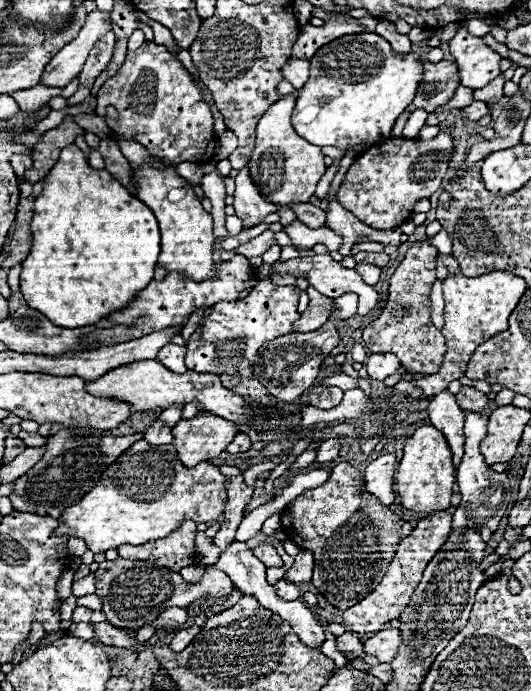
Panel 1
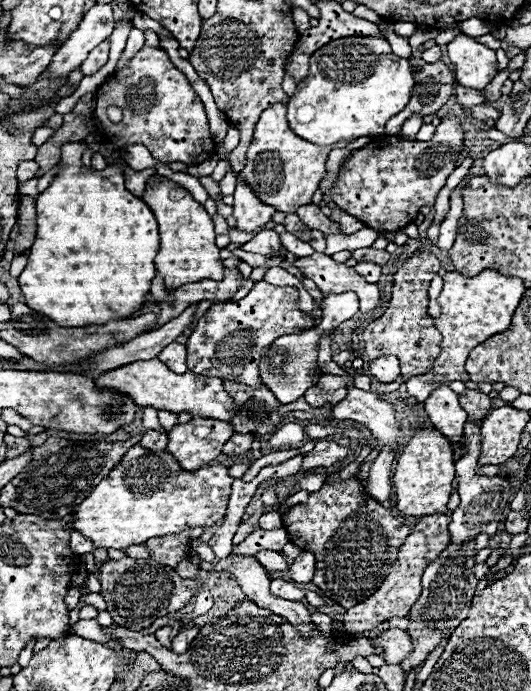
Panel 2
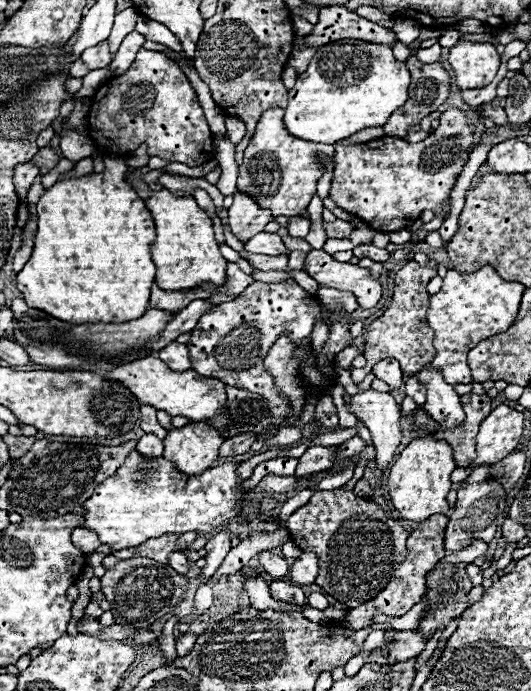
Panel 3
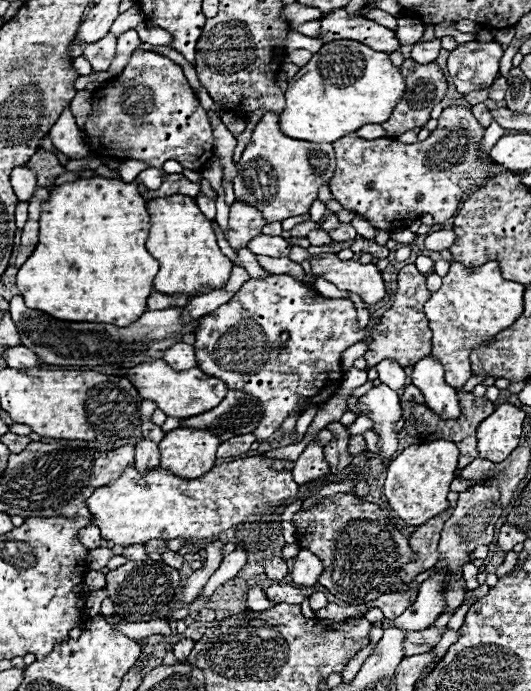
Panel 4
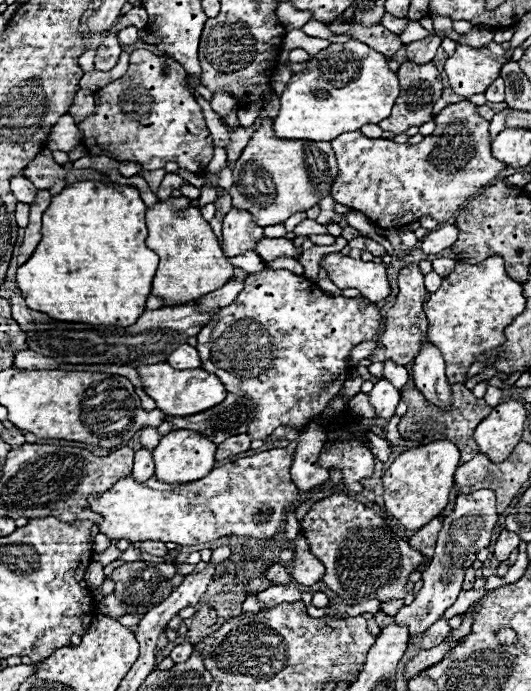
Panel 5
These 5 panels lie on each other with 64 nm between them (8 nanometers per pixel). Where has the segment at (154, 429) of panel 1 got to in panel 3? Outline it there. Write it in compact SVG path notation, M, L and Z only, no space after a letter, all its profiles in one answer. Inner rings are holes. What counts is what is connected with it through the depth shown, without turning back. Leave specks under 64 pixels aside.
M144 434L140 440L138 440L138 446L136 450L142 454L142 456L160 456L164 452L164 442L156 436L156 434Z

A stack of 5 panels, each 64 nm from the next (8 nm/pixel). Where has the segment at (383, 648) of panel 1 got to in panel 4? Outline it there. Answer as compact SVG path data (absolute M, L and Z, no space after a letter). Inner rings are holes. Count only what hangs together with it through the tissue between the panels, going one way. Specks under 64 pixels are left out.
M436 626L426 628L424 632L406 632L404 638L404 656L416 656L432 650L440 640L440 630Z

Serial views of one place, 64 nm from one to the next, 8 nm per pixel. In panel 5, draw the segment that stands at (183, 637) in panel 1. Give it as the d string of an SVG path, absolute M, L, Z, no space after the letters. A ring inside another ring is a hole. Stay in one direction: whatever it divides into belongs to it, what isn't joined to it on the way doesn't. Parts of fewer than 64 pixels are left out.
M184 642L184 644L178 644L172 652L170 652L170 658L174 660L174 664L182 664L182 662L186 662L188 658L190 658L190 654L192 654L192 644L190 642Z

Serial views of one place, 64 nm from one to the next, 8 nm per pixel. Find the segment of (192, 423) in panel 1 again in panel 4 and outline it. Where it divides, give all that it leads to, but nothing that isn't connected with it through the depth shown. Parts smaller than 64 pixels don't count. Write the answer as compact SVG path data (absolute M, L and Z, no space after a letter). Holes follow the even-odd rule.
M178 428L168 432L160 446L160 466L180 478L204 476L216 460L220 438L202 428Z

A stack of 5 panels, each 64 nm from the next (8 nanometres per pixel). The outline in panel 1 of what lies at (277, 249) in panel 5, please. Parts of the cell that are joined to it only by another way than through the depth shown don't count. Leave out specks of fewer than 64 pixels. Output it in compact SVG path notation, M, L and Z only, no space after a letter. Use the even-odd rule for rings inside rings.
M266 230L266 232L262 232L260 236L252 238L250 242L240 244L238 248L234 248L234 252L236 252L236 254L242 254L242 256L246 256L246 258L262 256L262 254L264 254L272 244L276 244L276 240L274 240L274 232Z

